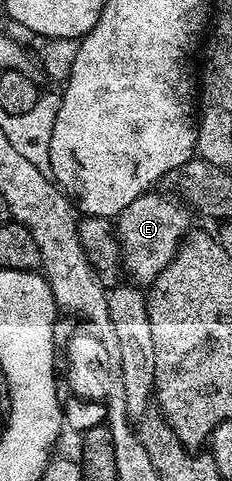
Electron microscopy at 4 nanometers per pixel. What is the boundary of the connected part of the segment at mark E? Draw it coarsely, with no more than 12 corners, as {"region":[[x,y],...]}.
{"region":[[151,190],[116,217],[122,271],[149,286],[191,231],[191,209]]}

